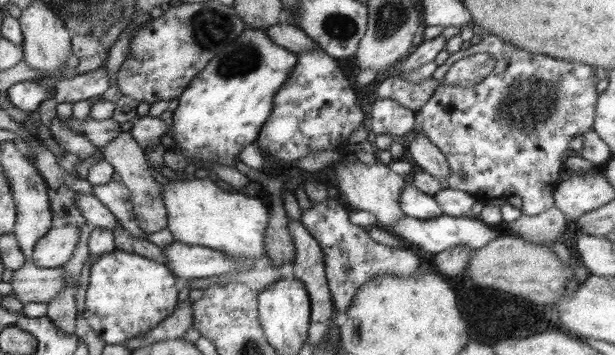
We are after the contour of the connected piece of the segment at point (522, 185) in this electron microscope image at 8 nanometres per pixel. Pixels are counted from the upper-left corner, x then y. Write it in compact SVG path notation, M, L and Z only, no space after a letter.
M488 34L480 44L451 54L433 72L433 77L441 81L454 62L479 52L487 52L496 58L493 72L485 83L462 88L440 82L428 102L415 111L415 130L422 131L445 154L450 167L450 175L446 179L448 189L464 191L479 199L520 196L523 199L522 213L538 216L555 206L553 194L561 177L566 175L563 160L572 152L570 140L593 128L599 95L596 68L578 62L554 60L544 54L532 54Z

